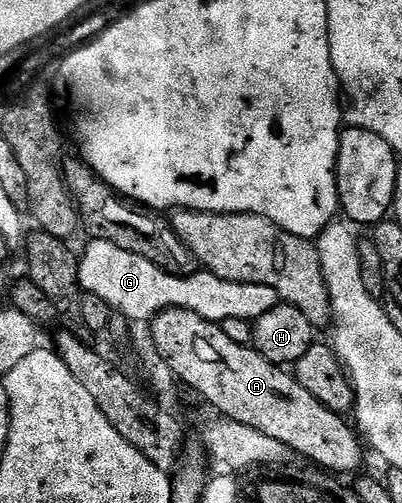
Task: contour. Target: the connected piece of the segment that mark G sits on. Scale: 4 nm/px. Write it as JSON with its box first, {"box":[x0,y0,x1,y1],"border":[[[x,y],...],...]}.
{"box":[78,239,278,322],"border":[[[90,239],[85,253],[79,256],[78,282],[85,292],[103,298],[113,307],[114,313],[126,316],[129,322],[152,321],[165,308],[182,308],[199,314],[205,320],[220,322],[227,318],[258,320],[267,310],[278,304],[275,290],[271,286],[227,282],[215,274],[198,270],[194,276],[173,276],[157,268],[147,258],[131,254],[131,250],[119,250],[111,242]]]}

